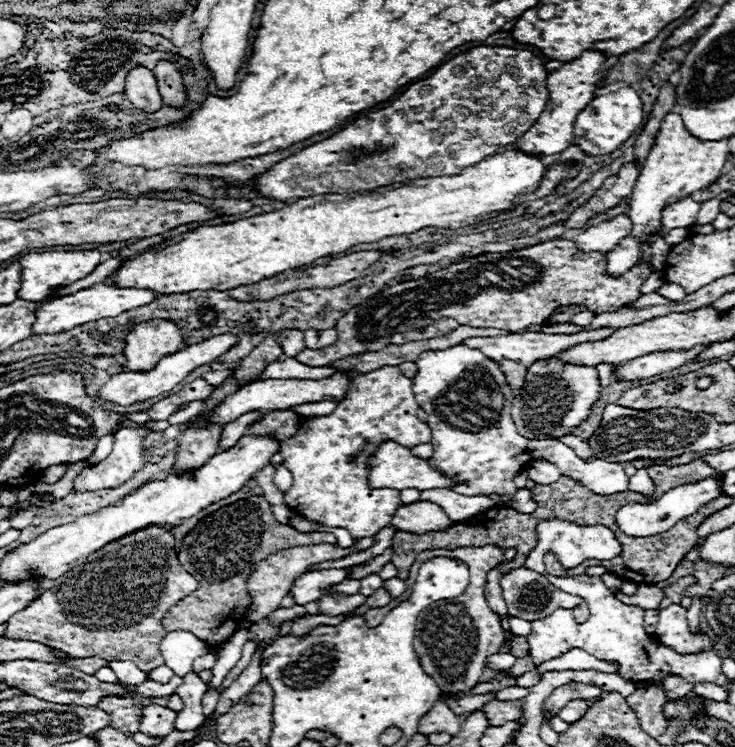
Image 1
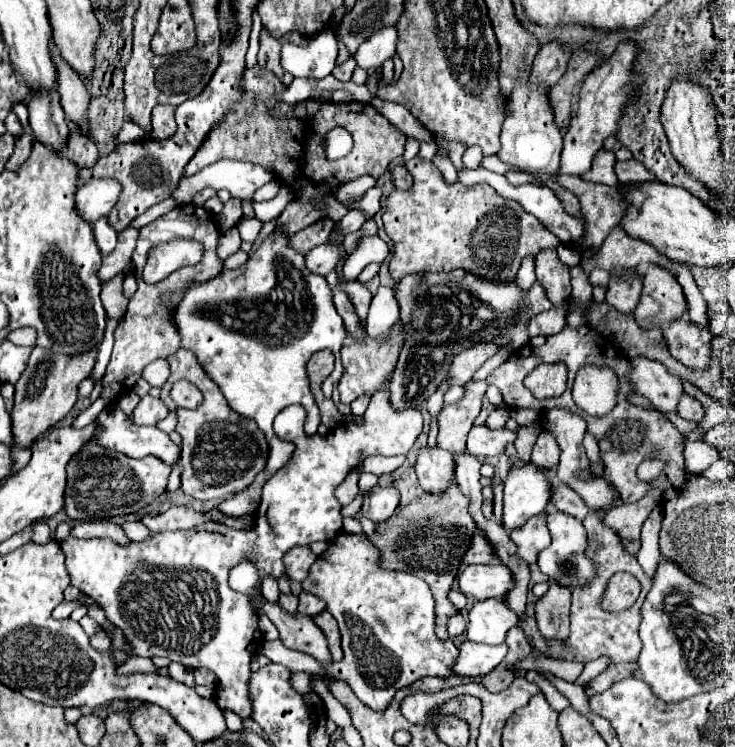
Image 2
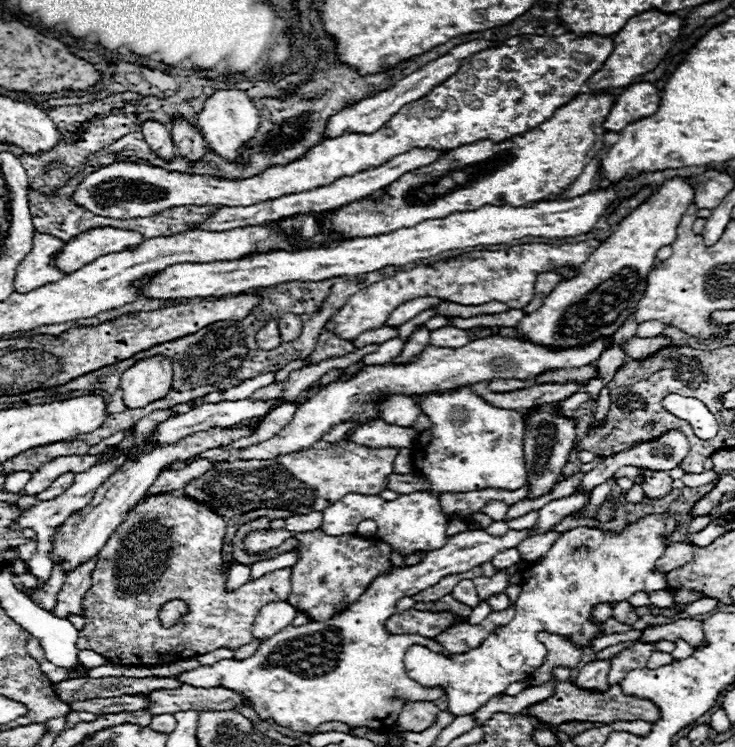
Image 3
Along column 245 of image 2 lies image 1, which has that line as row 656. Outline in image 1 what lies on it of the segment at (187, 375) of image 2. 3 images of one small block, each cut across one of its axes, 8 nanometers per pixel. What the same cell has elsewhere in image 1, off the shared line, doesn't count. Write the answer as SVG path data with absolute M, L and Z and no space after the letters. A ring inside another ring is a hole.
M466 546L466 548L456 548L456 550L424 550L416 556L416 564L422 564L428 558L434 556L454 556L470 564L470 584L468 588L450 600L440 600L430 604L422 614L420 614L420 624L416 628L416 642L414 642L414 652L420 658L420 664L428 676L432 676L440 688L440 694L444 696L458 696L458 694L468 694L478 682L480 676L486 670L486 658L496 654L502 644L504 644L504 630L500 626L500 616L492 612L486 604L484 598L484 584L486 584L486 574L500 566L506 564L508 560L516 558L516 550L500 550L496 546ZM450 604L462 604L464 608L448 608Z

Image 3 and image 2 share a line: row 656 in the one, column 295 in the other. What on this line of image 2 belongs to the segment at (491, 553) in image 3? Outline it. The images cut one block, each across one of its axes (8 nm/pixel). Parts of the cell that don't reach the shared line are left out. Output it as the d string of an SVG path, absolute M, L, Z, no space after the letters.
M272 232L244 266L224 270L208 282L192 282L172 310L172 324L180 334L180 348L194 352L198 364L220 388L234 412L254 420L268 440L270 452L264 470L256 474L244 492L228 496L216 506L230 516L254 514L264 482L292 456L292 444L286 444L272 432L274 416L290 404L300 404L308 412L306 434L316 434L320 426L318 406L306 374L310 356L324 348L330 348L336 356L336 368L324 380L326 398L332 396L332 384L342 376L340 348L344 326L332 304L328 282L320 274L308 272L304 254L296 252L284 234Z

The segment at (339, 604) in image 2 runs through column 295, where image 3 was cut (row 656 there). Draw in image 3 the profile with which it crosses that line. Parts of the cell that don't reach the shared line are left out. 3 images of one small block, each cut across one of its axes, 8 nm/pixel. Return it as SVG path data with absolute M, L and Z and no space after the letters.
M656 651L656 654L652 654L652 656L650 656L650 660L648 660L646 667L659 668L661 666L668 664L670 660L673 660L671 654L666 654L666 652Z

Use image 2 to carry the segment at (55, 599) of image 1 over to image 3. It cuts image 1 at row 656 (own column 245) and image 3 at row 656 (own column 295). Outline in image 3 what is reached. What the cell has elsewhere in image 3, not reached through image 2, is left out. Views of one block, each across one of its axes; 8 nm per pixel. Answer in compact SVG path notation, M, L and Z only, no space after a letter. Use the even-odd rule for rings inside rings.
M156 494L136 504L136 508L128 512L120 528L116 528L98 554L96 570L92 572L92 586L82 600L86 610L86 626L79 631L77 648L100 652L110 660L112 666L164 666L174 660L186 660L212 652L216 648L236 650L252 642L252 624L258 610L272 600L286 600L290 592L292 570L280 568L260 576L254 582L246 582L236 592L226 592L224 582L228 574L224 572L222 560L224 534L224 518L212 512L206 504L196 502L184 494ZM174 598L188 602L190 614L182 616L180 622L176 622L172 628L164 628L158 620L158 610L164 602Z

